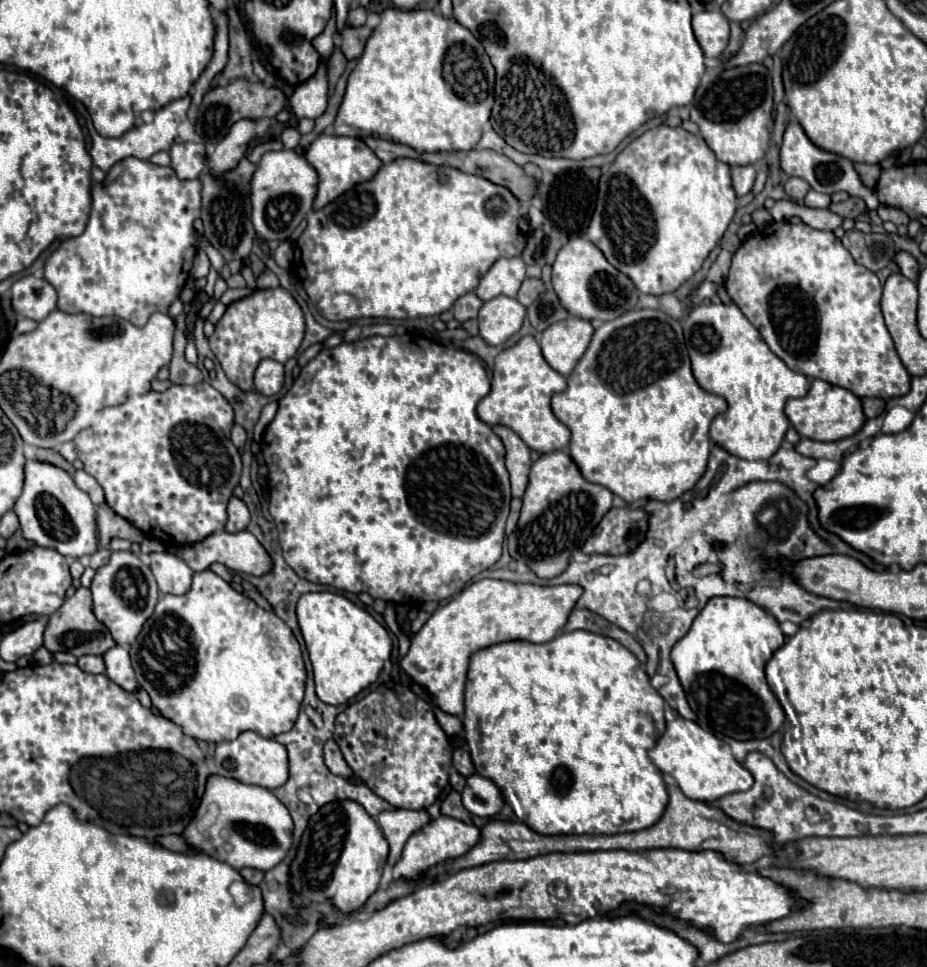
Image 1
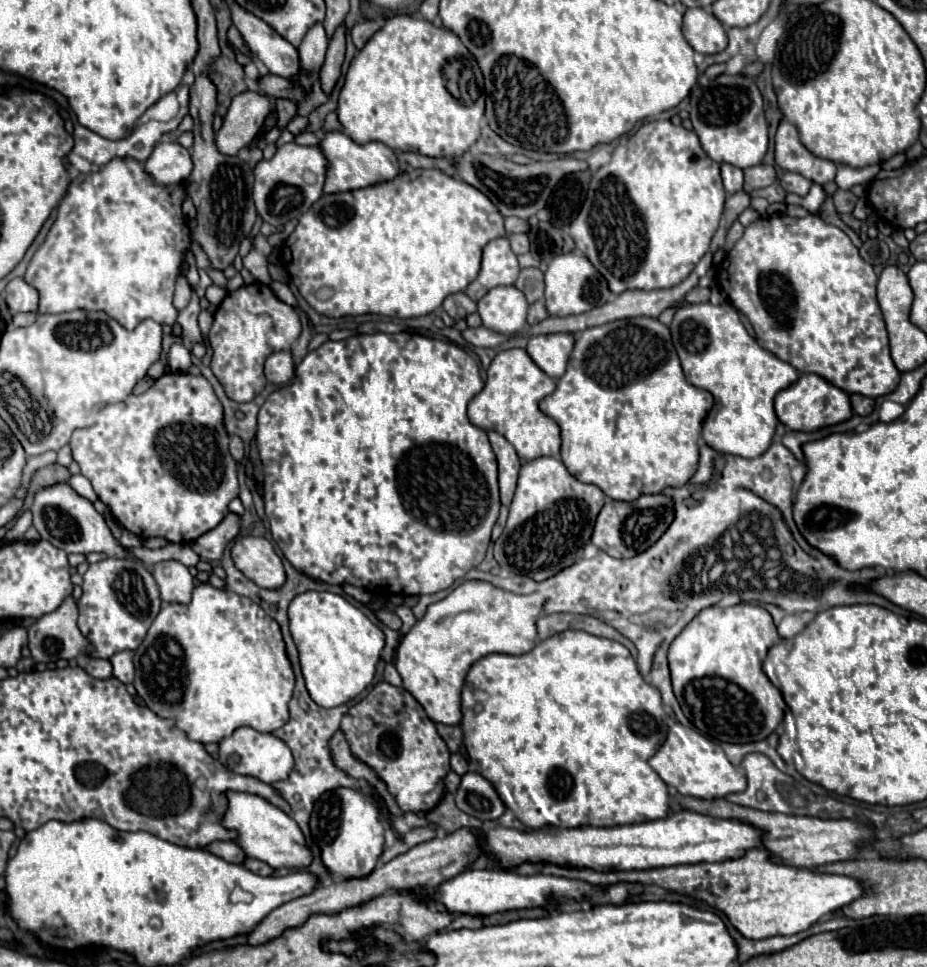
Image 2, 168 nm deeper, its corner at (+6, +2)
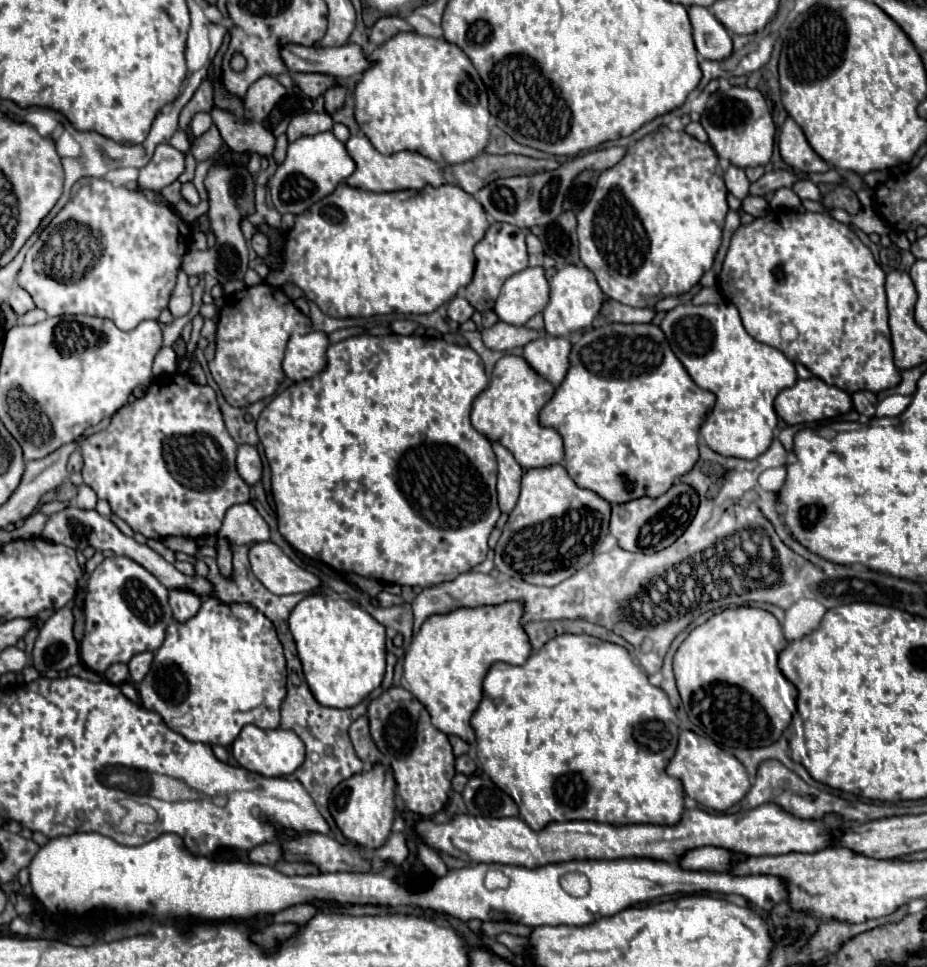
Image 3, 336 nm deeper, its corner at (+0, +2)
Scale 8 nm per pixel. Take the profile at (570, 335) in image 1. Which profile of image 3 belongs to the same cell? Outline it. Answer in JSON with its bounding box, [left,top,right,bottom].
[524,338,572,388]

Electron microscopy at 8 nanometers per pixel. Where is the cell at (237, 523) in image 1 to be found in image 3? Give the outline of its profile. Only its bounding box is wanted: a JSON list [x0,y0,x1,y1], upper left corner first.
[218,540,232,578]

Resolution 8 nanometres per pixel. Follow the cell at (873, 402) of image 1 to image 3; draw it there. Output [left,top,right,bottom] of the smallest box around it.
[852,390,876,418]

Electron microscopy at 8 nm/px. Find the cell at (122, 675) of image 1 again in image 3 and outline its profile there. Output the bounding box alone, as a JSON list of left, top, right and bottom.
[128,652,154,682]

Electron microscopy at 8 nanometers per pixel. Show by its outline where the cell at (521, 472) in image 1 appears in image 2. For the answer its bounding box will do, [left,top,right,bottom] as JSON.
[488,430,520,504]

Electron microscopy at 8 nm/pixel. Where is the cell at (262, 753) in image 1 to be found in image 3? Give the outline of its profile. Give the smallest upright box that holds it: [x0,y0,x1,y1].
[232,726,304,776]

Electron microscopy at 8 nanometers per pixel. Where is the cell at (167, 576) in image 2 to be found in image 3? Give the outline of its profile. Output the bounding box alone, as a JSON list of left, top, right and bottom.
[170,590,202,622]

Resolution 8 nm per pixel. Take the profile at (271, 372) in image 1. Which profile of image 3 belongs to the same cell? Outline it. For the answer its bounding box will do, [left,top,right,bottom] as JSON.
[284,330,328,380]

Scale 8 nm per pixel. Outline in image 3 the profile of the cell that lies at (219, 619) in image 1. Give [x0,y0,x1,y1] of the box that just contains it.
[138,598,286,746]

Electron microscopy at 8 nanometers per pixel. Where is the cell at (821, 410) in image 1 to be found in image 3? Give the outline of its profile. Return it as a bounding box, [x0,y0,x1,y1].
[774,378,850,424]

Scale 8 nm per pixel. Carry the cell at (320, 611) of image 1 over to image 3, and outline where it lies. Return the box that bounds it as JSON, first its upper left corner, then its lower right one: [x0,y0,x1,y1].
[288,594,386,708]

